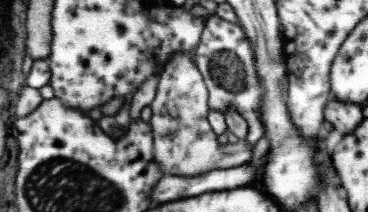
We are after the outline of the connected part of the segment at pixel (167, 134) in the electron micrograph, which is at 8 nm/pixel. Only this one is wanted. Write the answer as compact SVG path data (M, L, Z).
M175 53L161 73L156 99L150 105L155 160L166 174L197 176L215 169L241 167L252 162L255 144L239 139L237 145L221 145L208 115L210 92L196 63L196 53Z

